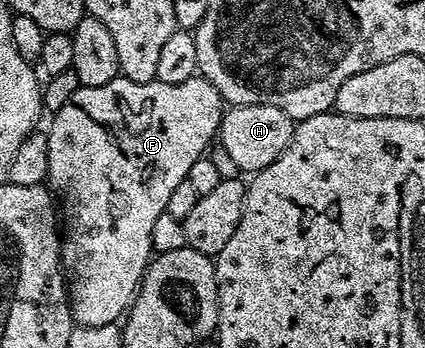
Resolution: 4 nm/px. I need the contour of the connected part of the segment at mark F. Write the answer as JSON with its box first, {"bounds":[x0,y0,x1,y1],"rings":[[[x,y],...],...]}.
{"bounds":[46,75,225,328],"rings":[[[121,75],[102,87],[81,85],[80,89],[74,91],[72,98],[57,113],[51,114],[52,126],[47,126],[46,129],[50,143],[50,171],[47,184],[58,198],[58,205],[62,210],[60,261],[64,265],[64,275],[68,287],[68,305],[72,308],[72,320],[79,328],[114,325],[127,314],[132,298],[136,296],[140,281],[144,277],[145,271],[148,270],[150,258],[153,256],[150,231],[154,228],[154,222],[158,219],[158,215],[166,212],[174,187],[178,187],[178,183],[188,180],[190,167],[194,167],[194,163],[198,163],[198,159],[209,152],[208,144],[211,141],[213,144],[217,140],[220,120],[224,118],[225,112],[225,101],[220,98],[218,91],[205,77],[197,75],[177,85],[157,80],[143,85],[142,83],[134,83]]]}

